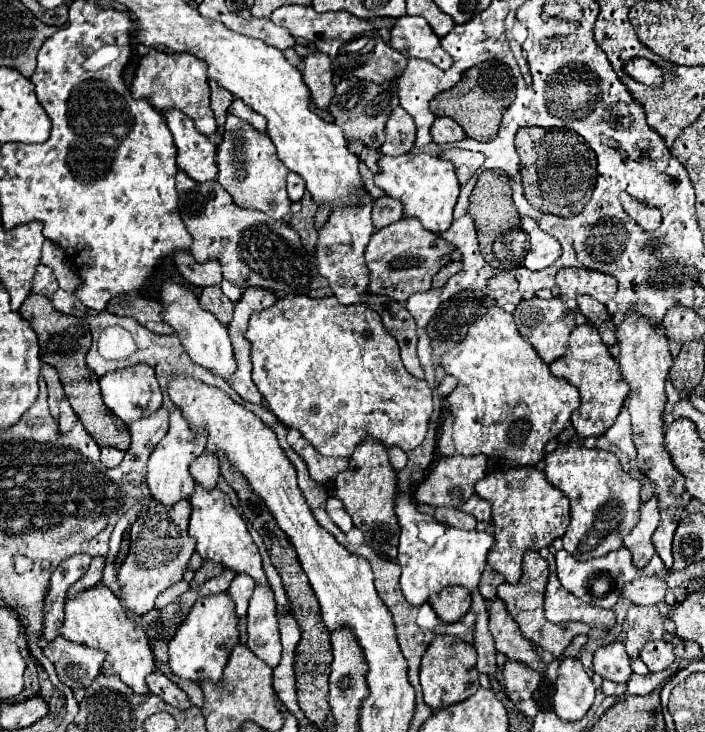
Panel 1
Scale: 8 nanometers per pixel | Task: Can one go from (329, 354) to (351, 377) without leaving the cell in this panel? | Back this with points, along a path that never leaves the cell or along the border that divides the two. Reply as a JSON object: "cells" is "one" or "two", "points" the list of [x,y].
{"cells":"one","points":[[336,370]]}

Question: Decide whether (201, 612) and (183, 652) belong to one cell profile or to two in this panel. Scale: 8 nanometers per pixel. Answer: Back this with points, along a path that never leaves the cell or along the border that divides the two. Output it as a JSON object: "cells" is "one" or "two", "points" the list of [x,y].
{"cells":"one","points":[[188,631]]}

